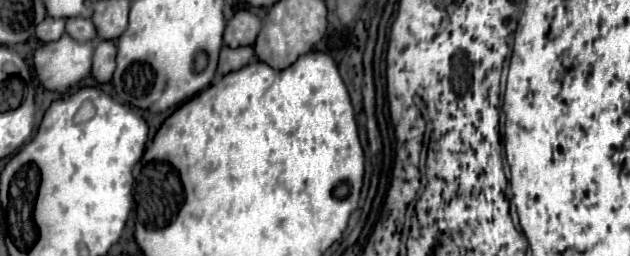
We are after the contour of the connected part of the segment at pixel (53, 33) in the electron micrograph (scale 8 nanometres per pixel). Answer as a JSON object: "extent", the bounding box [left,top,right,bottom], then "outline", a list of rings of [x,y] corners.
{"extent":[36,16,64,42],"outline":[[[46,16],[44,22],[40,22],[40,26],[36,26],[36,36],[42,42],[54,42],[62,36],[62,32],[64,32],[64,20],[62,18]]]}

